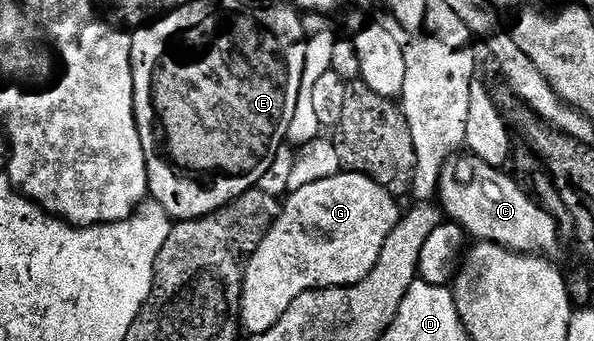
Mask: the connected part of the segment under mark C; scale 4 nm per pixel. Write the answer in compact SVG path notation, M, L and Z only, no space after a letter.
M455 153L445 161L438 203L443 214L458 224L465 236L472 238L473 235L476 241L497 243L517 253L539 253L544 257L555 256L562 242L556 222L507 170L491 167L471 153Z

